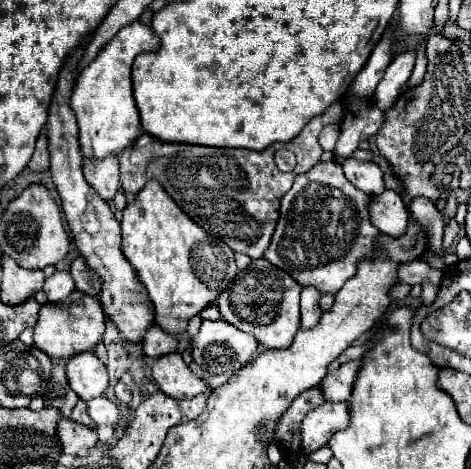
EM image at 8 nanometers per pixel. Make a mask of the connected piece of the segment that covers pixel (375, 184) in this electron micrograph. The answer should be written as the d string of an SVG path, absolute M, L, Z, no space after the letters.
M345 159L343 161L343 171L345 177L363 193L367 193L369 197L381 195L385 191L385 183L383 183L383 173L381 169L373 163L373 161L357 161L357 159Z

